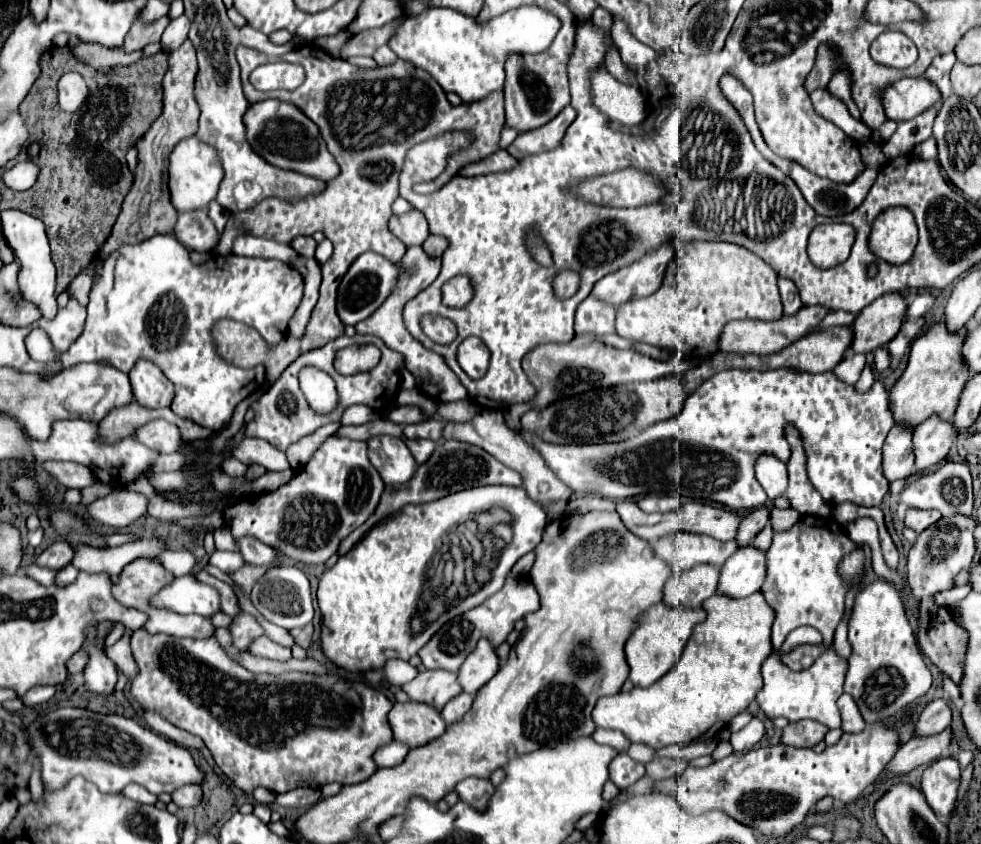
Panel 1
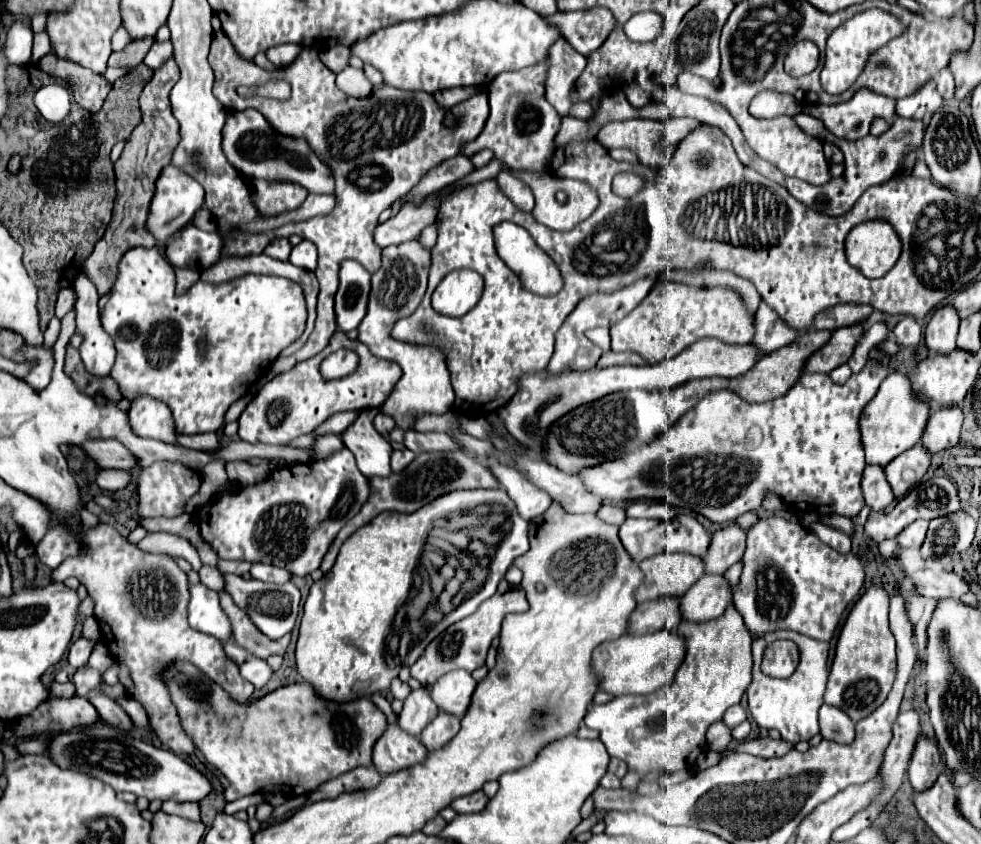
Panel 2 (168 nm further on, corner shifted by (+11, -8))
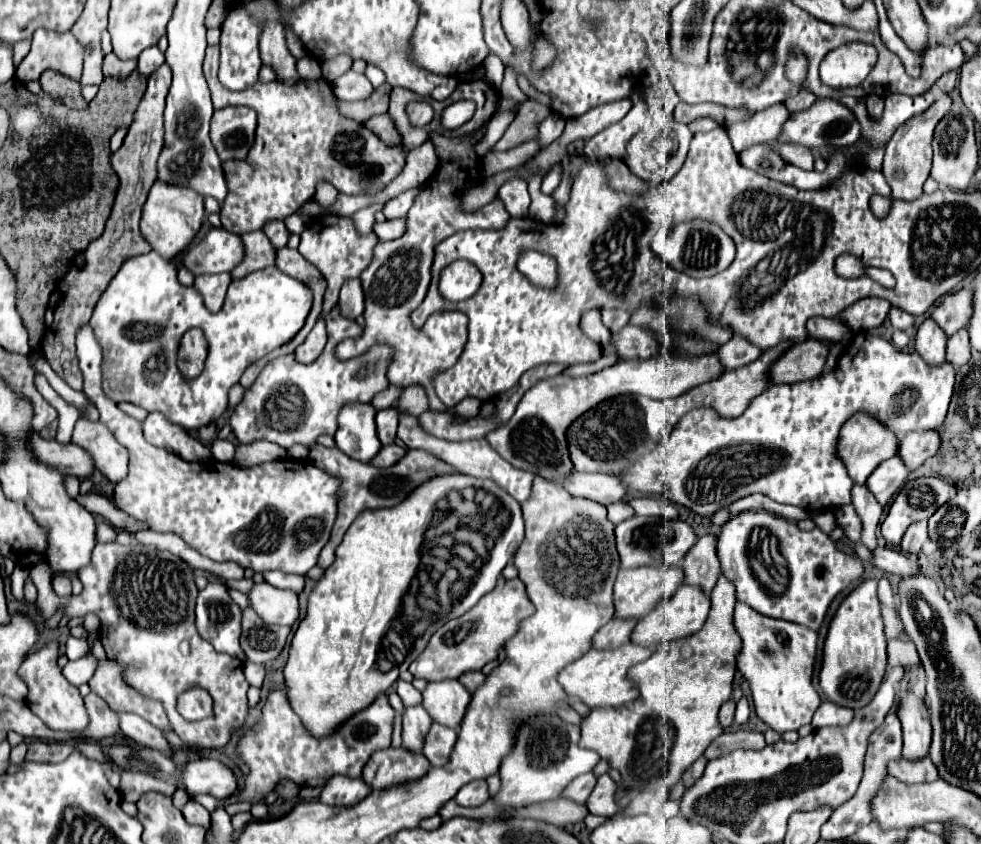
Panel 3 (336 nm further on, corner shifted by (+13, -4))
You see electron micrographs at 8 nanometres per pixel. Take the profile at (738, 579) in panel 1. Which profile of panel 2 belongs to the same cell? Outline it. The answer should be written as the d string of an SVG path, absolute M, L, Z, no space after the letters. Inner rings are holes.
M711 574L703 576L689 588L689 594L683 594L679 600L681 616L687 622L707 622L725 612L731 604L733 590L723 576Z

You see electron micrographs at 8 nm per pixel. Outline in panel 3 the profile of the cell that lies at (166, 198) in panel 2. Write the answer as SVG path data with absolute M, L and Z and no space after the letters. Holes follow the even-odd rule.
M157 180L151 186L149 198L147 198L145 208L143 208L141 234L145 236L145 240L153 246L153 250L157 254L161 254L163 258L171 260L199 232L203 214L205 214L205 210L203 210L203 196L199 192L195 192L189 186L179 186L179 184Z

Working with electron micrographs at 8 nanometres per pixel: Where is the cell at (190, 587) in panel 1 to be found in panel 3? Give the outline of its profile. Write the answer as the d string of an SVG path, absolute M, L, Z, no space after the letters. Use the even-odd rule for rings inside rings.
M209 582L197 596L197 630L211 642L217 652L225 652L243 660L239 646L241 634L241 608L229 598L223 584Z

